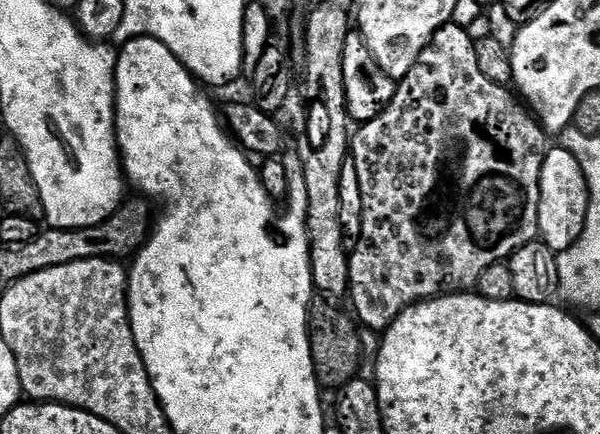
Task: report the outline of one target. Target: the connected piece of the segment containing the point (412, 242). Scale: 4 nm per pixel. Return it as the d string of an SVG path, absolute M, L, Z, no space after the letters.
M455 24L442 25L435 32L433 39L421 51L417 63L396 84L393 103L389 103L389 107L385 107L385 111L381 111L377 119L362 122L351 138L349 156L357 165L363 204L363 229L349 253L349 298L355 304L354 316L364 330L386 331L397 319L397 315L405 312L411 305L430 301L432 297L474 290L477 279L481 279L488 267L504 264L521 247L533 243L539 237L539 184L543 158L547 156L549 148L547 137L539 126L542 124L508 86L495 85L481 73L475 50L476 38L470 37L461 26Z

